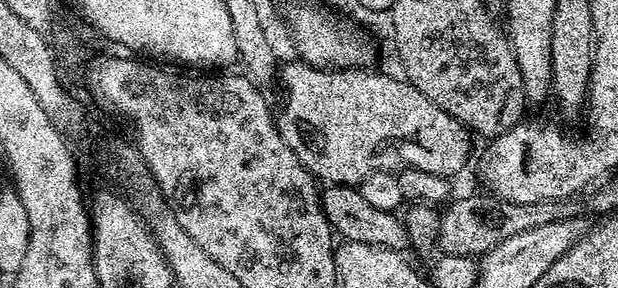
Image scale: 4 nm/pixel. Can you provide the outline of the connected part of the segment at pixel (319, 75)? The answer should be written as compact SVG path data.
M301 59L291 60L289 63L283 64L280 69L280 85L282 81L282 85L286 88L286 94L283 95L282 101L282 110L277 110L276 113L276 124L278 130L280 131L280 135L284 139L284 143L288 143L288 147L292 147L292 151L296 155L296 159L300 159L300 163L309 171L311 177L317 179L319 182L325 183L327 186L332 185L344 185L344 186L353 186L358 187L361 186L363 179L369 175L369 173L381 173L383 171L401 171L404 169L415 169L416 171L428 171L432 175L440 175L441 177L445 177L447 179L453 178L453 173L458 173L462 168L466 165L466 160L470 157L470 140L472 140L472 134L469 129L466 128L465 125L462 125L456 118L453 117L448 111L444 111L440 107L436 107L436 103L432 103L432 99L428 99L428 95L424 95L420 91L416 91L416 87L412 87L410 82L405 79L399 79L397 81L394 77L385 77L382 73L370 73L374 71L367 71L365 68L348 68L348 69L331 69L331 68L318 68L316 66L307 65Z

